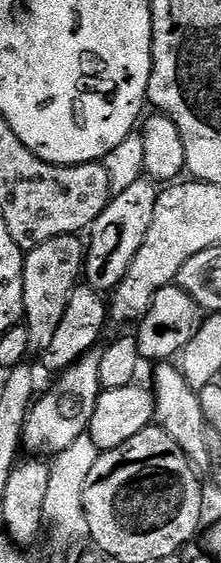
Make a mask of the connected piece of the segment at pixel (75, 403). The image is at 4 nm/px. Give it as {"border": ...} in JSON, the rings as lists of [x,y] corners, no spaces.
{"border":[[[103,348],[90,349],[76,363],[63,370],[52,391],[35,400],[22,432],[23,450],[32,457],[53,457],[70,447],[78,437],[87,434],[92,414],[101,393],[100,360]]]}

